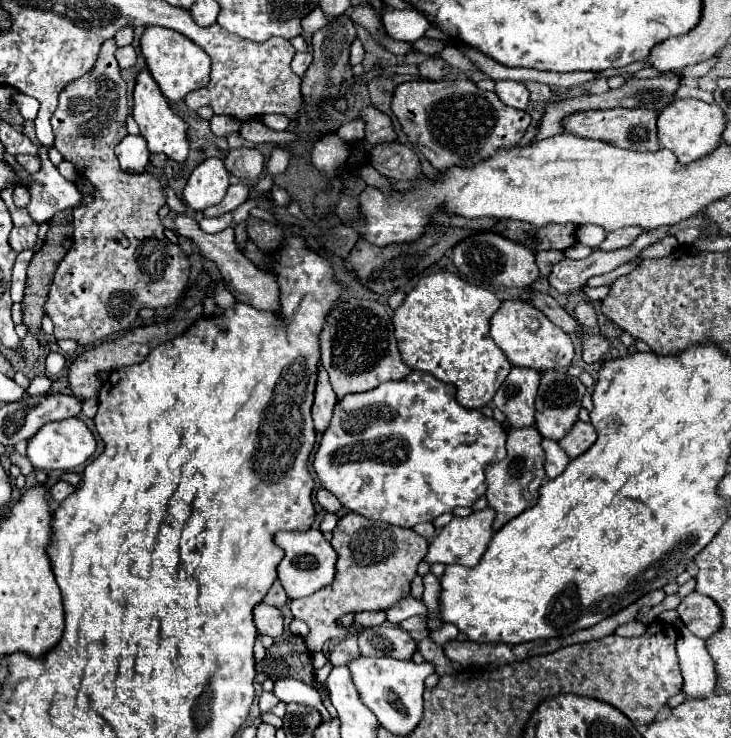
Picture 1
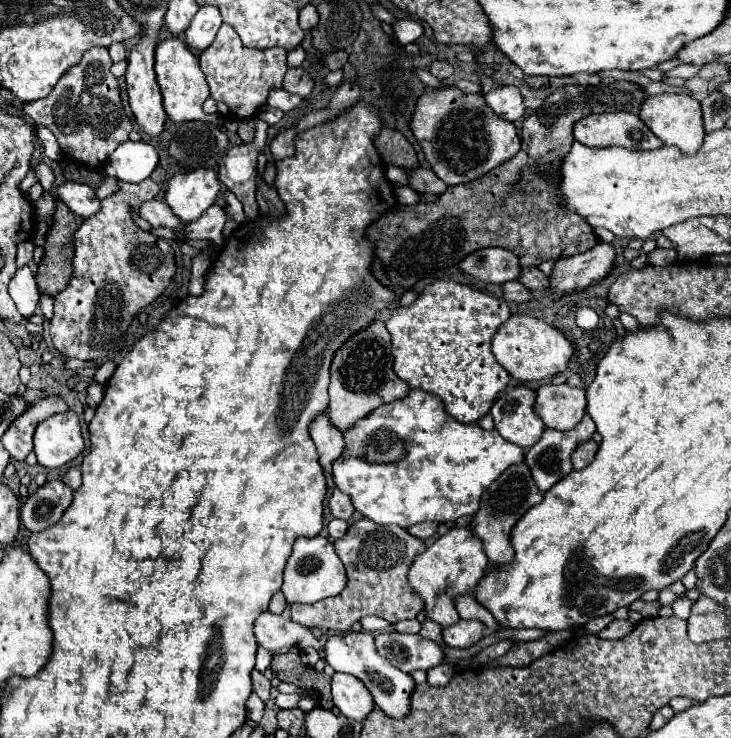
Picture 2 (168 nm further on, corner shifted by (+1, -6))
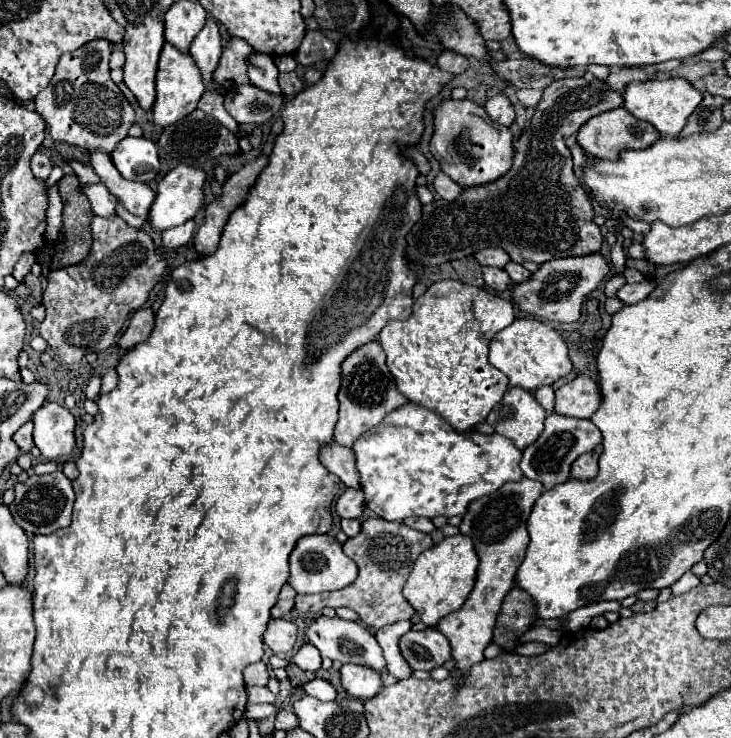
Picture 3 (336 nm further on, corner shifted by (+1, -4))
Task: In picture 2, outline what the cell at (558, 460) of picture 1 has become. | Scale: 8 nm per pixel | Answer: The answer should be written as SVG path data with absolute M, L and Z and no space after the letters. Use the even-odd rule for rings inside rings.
M584 415L576 429L568 433L546 429L540 441L532 449L528 449L526 463L532 471L532 479L536 481L542 493L572 471L570 453L574 451L576 445L590 439L594 431L596 431L594 423L590 421L588 415Z

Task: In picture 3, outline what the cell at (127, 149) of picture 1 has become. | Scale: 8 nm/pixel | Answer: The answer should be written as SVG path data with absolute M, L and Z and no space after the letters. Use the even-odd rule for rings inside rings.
M146 137L122 139L112 151L112 161L124 179L152 183L158 177L158 147Z

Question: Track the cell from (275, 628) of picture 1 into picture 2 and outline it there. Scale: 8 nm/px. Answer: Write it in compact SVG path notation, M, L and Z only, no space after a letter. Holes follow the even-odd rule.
M270 611L260 613L260 617L256 619L254 635L258 643L270 653L278 653L290 647L308 647L314 645L314 641L318 645L318 639L312 635L310 629L304 629L302 625L296 625L294 621Z

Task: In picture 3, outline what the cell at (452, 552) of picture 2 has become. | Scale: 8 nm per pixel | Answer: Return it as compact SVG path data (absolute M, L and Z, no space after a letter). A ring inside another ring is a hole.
M462 533L446 537L442 543L430 547L418 557L404 585L404 597L408 599L408 603L412 605L412 609L426 627L436 627L442 617L450 615L452 611L458 611L464 605L474 587L476 569L478 555L474 551L472 541Z

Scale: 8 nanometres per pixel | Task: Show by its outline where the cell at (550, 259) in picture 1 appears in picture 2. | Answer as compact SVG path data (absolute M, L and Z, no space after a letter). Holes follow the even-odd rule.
M524 267L522 275L520 275L520 281L532 291L546 291L546 289L550 289L550 277L544 275L538 267Z

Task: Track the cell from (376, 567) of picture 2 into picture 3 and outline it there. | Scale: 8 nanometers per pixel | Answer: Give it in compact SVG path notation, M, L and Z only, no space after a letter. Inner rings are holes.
M380 517L366 519L362 523L360 535L348 539L344 543L344 553L356 561L358 565L358 579L332 593L316 593L316 595L298 595L296 597L296 609L298 611L312 611L318 613L324 607L350 607L360 615L360 621L368 625L370 629L380 629L384 625L410 619L414 615L412 607L406 603L402 595L402 587L418 559L418 555L426 549L430 549L434 543L428 533L414 531L410 527L404 527L400 521L384 521Z

